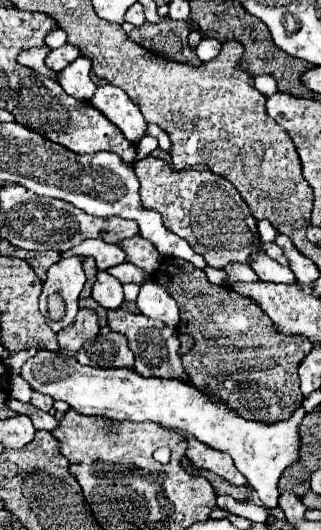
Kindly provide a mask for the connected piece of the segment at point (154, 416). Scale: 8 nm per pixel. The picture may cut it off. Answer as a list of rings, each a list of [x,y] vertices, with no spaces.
[[[49,350],[39,352],[29,362],[25,362],[21,368],[21,376],[29,382],[35,392],[53,396],[55,400],[63,400],[83,416],[155,422],[185,430],[195,438],[201,438],[201,442],[205,442],[207,446],[223,450],[233,458],[235,468],[247,478],[247,484],[259,494],[259,500],[267,508],[277,506],[277,482],[283,470],[299,460],[299,424],[305,416],[303,408],[299,408],[289,420],[267,426],[263,422],[251,422],[233,414],[233,410],[229,410],[225,404],[213,400],[209,394],[189,382],[141,378],[137,372],[127,368],[103,370],[81,366],[75,356]]]

